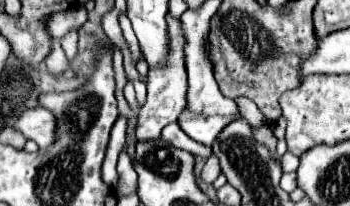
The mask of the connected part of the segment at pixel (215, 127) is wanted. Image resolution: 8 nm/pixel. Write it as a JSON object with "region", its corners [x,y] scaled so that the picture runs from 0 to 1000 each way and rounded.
{"region":[[[534,534],[517,544],[511,563],[511,602],[523,621],[523,641],[551,670],[557,689],[580,689],[580,709],[603,709],[609,680],[620,670],[620,650],[660,592],[666,573],[649,573],[649,563],[603,563],[603,573],[586,573],[586,563],[557,563]]]}

